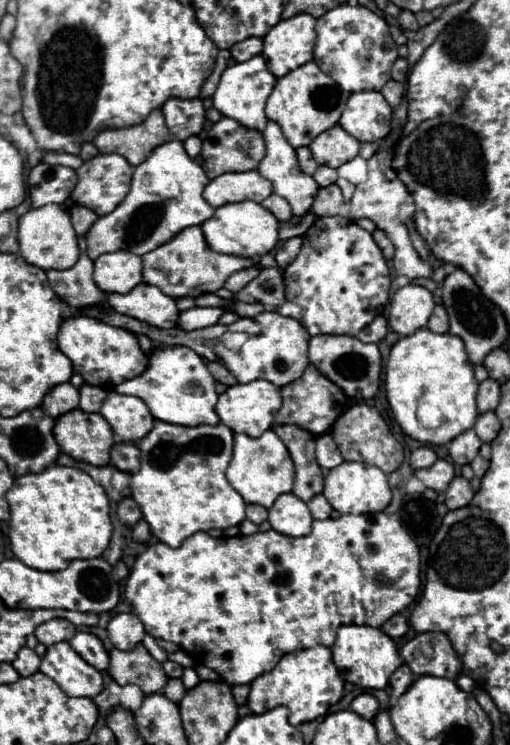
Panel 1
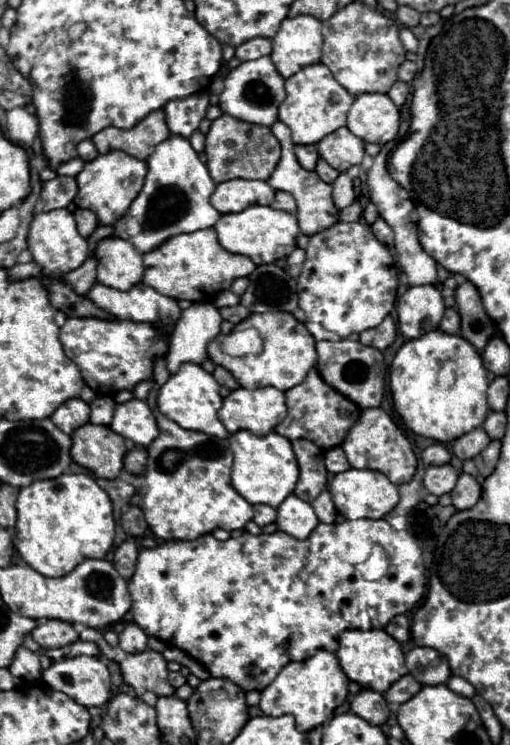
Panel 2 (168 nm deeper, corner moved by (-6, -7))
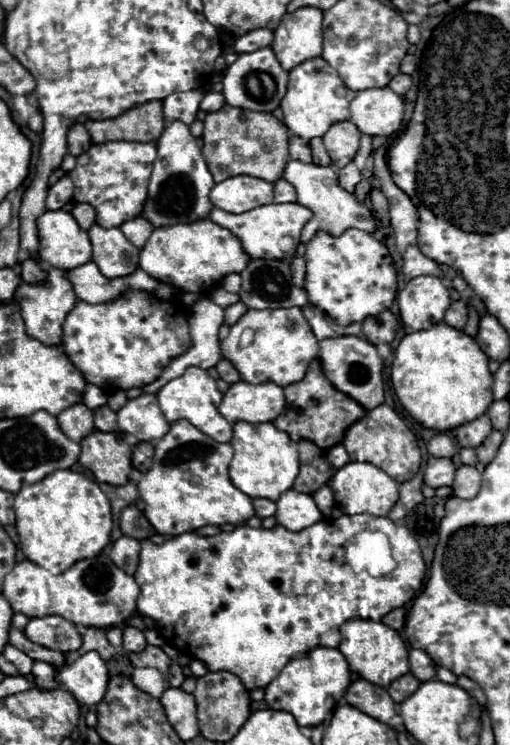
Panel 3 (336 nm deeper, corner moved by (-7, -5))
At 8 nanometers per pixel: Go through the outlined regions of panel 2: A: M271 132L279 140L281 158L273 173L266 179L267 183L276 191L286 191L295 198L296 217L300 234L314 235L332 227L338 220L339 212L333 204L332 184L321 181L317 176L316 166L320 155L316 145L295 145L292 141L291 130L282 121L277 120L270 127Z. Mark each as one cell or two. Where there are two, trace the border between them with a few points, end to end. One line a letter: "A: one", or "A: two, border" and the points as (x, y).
A: two, border (296, 145), (293, 150), (296, 160), (304, 168), (314, 172)

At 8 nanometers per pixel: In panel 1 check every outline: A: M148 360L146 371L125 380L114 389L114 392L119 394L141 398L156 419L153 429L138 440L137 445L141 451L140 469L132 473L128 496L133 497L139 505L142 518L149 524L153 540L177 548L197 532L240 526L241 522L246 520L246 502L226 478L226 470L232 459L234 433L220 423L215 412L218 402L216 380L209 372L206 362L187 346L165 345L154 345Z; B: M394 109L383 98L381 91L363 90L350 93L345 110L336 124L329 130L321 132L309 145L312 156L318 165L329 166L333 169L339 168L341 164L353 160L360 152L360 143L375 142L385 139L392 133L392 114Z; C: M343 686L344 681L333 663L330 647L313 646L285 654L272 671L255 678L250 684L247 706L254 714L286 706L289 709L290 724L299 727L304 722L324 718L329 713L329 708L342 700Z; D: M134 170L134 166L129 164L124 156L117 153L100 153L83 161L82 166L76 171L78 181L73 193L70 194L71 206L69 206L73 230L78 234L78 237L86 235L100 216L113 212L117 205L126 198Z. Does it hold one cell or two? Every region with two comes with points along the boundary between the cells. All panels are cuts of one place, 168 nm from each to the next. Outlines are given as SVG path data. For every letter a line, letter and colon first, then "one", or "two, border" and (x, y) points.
A: two, border (156, 420), (160, 419), (178, 425), (190, 426), (201, 423), (220, 423)
B: two, border (338, 122), (349, 133), (360, 142)
C: one
D: two, border (71, 204), (78, 203), (84, 205), (92, 209), (99, 216)

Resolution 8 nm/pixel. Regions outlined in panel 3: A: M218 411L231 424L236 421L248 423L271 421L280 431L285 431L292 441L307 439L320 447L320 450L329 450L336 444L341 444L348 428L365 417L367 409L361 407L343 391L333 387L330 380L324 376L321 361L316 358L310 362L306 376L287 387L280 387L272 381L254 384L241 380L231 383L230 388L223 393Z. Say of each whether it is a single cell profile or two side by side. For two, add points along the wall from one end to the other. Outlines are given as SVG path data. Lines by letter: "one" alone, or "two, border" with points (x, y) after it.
A: two, border (283, 387), (285, 407), (273, 422)

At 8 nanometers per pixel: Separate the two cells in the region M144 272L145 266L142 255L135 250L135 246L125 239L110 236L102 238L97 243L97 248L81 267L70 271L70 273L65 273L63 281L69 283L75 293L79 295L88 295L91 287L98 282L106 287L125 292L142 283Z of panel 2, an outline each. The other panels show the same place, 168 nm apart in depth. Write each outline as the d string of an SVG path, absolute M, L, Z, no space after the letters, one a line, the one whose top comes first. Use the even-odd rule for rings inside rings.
M112 236L102 238L92 255L97 260L97 282L101 285L125 292L142 283L143 258L129 241Z
M92 253L90 257L85 260L85 263L70 271L70 273L65 273L64 282L69 283L72 286L75 293L79 295L88 295L91 287L97 284L97 260Z

